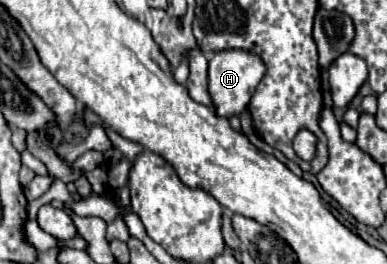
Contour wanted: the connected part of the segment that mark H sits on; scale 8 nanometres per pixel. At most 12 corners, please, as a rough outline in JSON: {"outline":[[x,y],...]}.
{"outline":[[217,51],[207,77],[215,115],[241,115],[263,75],[257,55]]}

